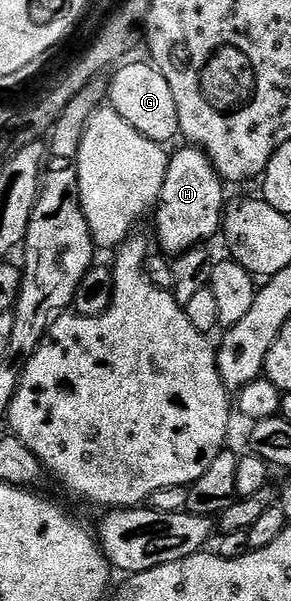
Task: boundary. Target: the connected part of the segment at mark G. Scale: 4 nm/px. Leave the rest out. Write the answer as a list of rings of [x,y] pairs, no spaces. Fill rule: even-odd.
[[[126,61],[113,72],[114,80],[108,83],[108,103],[113,107],[136,133],[144,133],[148,141],[170,145],[175,138],[179,138],[178,114],[176,113],[176,100],[172,97],[172,88],[160,73],[153,62],[130,63]]]

